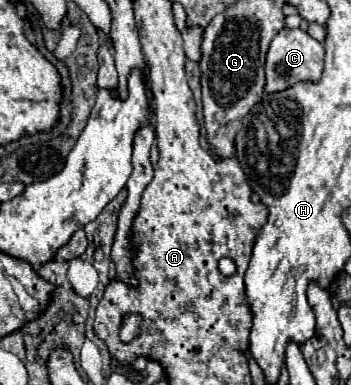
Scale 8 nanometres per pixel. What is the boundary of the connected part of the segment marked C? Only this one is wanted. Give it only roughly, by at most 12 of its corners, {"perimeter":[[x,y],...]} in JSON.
{"perimeter":[[281,29],[267,51],[267,93],[317,81],[323,45]]}

